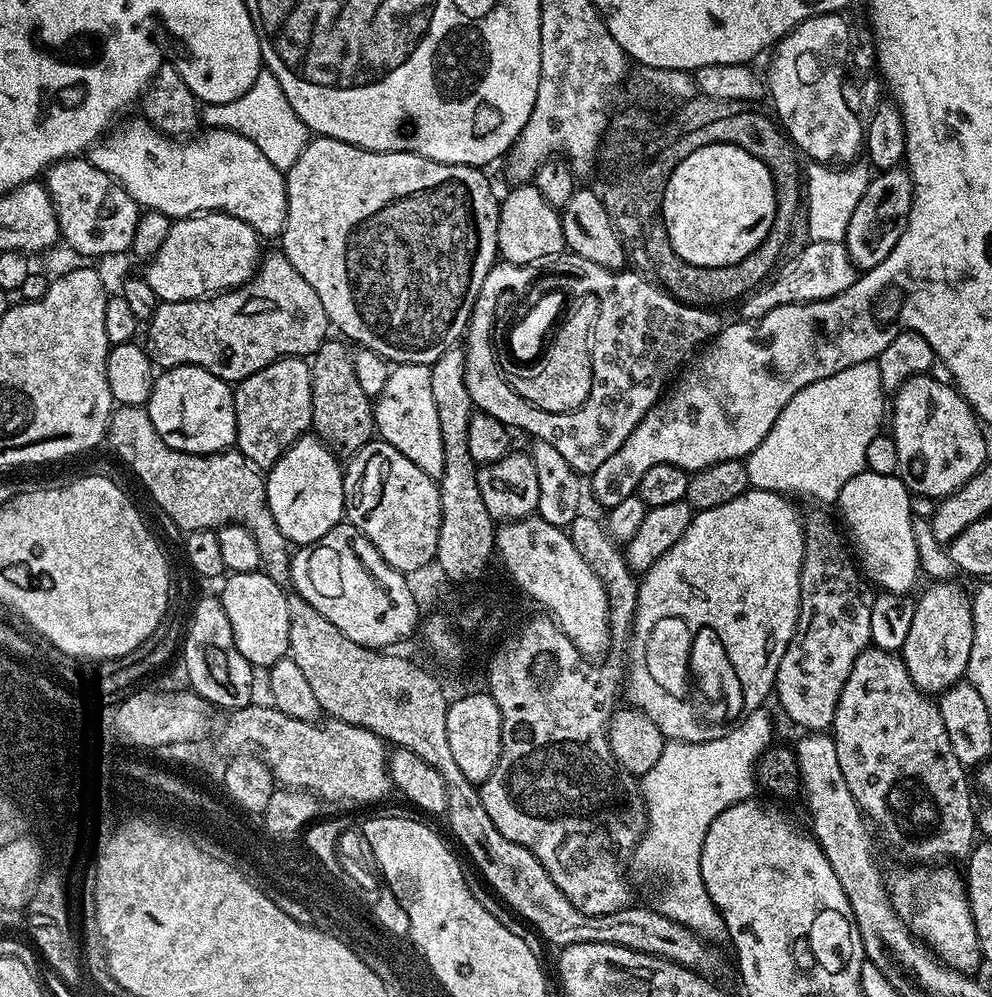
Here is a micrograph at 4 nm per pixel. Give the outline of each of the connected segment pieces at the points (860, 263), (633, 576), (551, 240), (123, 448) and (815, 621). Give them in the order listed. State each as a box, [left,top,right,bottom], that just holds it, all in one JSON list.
[[843,167,912,270],[567,514,640,641],[496,183,566,264],[107,404,292,585],[774,511,873,734]]

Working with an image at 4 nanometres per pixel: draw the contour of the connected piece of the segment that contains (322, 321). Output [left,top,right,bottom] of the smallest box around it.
[146,254,330,382]

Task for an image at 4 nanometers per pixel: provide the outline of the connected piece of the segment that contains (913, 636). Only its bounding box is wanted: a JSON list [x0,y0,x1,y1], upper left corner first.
[902,582,974,694]

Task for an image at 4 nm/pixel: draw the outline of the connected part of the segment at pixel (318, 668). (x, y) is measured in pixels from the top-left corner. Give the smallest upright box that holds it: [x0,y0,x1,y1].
[288,594,724,978]

